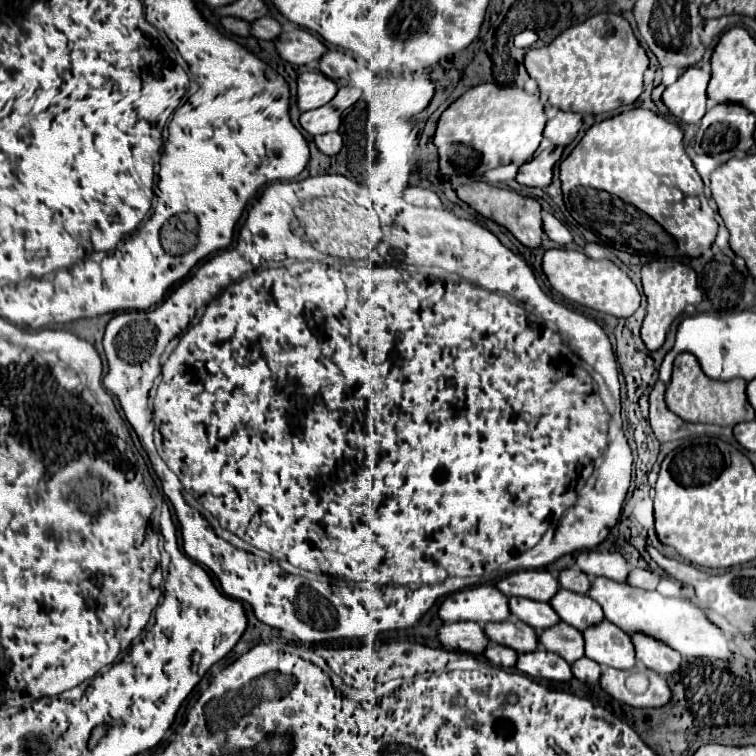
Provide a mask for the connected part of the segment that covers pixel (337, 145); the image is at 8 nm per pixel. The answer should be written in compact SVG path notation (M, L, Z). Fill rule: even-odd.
M327 132L327 134L315 136L315 144L317 144L317 148L319 148L323 154L333 156L333 154L337 154L337 152L341 150L343 140L341 140L339 132Z

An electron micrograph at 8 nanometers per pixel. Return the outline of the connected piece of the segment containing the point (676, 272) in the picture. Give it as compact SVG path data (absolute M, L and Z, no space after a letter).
M673 258L652 259L649 264L643 266L641 276L643 276L643 292L645 292L647 302L649 302L647 316L645 316L643 326L641 326L641 338L649 350L659 350L665 342L665 336L667 336L671 322L685 310L687 304L697 306L701 302L703 294L699 290L695 270Z

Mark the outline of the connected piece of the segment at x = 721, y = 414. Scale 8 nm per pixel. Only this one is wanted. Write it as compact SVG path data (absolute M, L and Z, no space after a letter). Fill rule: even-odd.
M683 352L675 358L673 364L673 380L667 386L665 392L665 402L675 412L687 422L703 422L703 424L717 424L717 426L735 426L745 420L755 420L755 410L751 408L747 396L745 396L745 386L747 382L743 378L727 380L727 382L717 382L701 370L697 358L689 352Z

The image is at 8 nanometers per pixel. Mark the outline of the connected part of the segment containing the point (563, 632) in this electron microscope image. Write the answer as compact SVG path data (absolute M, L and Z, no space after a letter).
M559 622L557 626L543 630L539 634L539 638L541 638L539 642L541 642L541 646L545 646L545 650L559 654L569 664L573 664L585 656L583 634L565 622Z

